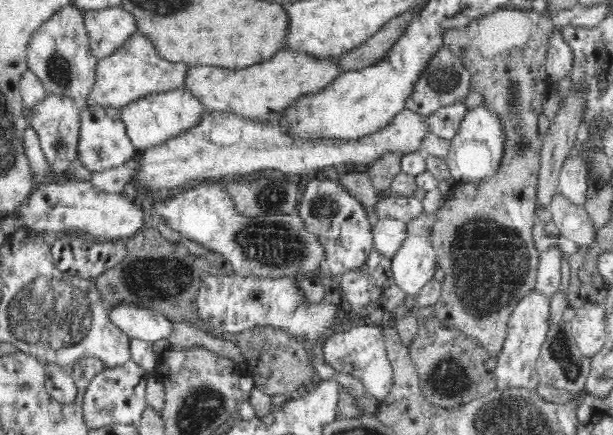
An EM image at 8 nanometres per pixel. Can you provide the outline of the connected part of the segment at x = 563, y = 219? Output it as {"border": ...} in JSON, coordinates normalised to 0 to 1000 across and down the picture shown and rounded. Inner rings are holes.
{"border":[[[914,444],[905,448],[896,487],[900,492],[902,508],[907,510],[915,540],[931,554],[954,566],[971,547],[969,517],[956,483],[925,464]]]}

